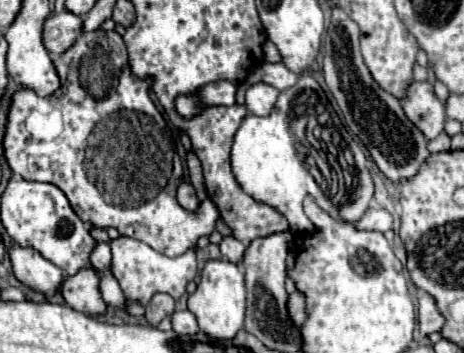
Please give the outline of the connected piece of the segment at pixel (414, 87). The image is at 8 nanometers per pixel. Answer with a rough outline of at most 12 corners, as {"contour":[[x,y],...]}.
{"contour":[[412,81],[400,103],[434,139],[446,109],[428,81]]}

